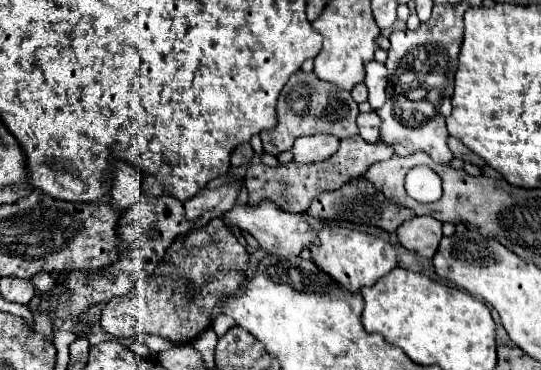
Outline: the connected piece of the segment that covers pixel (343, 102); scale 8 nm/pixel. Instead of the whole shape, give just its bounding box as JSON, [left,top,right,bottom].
[261,71,359,155]

